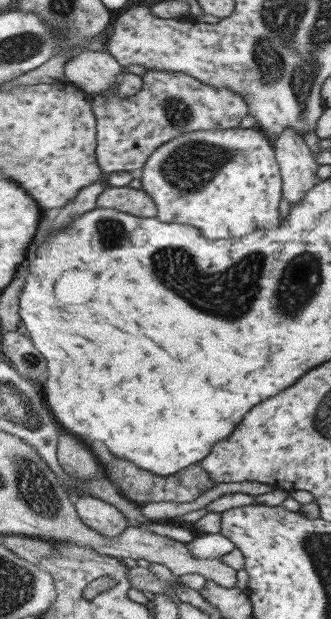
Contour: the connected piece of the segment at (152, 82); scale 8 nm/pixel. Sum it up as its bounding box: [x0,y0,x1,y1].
[91,70,249,174]

